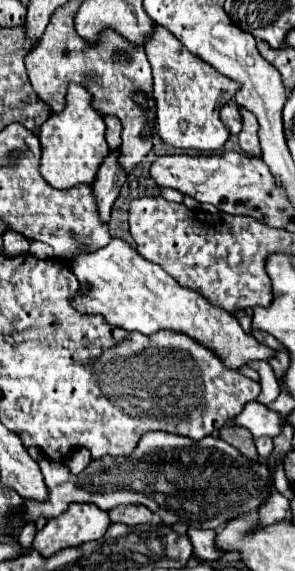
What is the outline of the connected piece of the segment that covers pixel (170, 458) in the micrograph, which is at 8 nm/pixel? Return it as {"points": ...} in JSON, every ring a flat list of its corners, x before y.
{"points":[[146,433,134,453,122,457,100,457,80,475,72,475,64,463,48,457,42,457,38,463,50,497,42,503,24,501,22,525,36,521,38,517,56,517,66,511,70,503,92,503,102,511,110,511,118,505,140,503,160,515,166,525,180,521,198,529,216,531,226,521,260,509,274,491,272,471,266,463,244,457,238,449,212,435,194,441,172,433]]}

